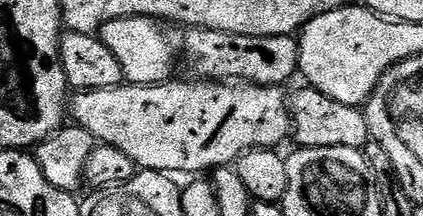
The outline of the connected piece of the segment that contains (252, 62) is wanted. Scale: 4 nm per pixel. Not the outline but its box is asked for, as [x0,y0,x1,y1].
[183,28,299,86]

